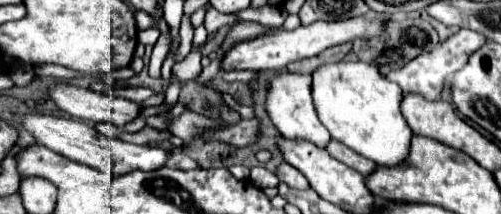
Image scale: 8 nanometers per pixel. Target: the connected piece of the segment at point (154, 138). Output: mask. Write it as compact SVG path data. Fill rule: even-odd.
M146 126L144 130L136 133L122 132L118 134L120 140L124 142L132 142L132 144L156 144L156 142L164 142L170 138L170 132L158 132L150 126Z

